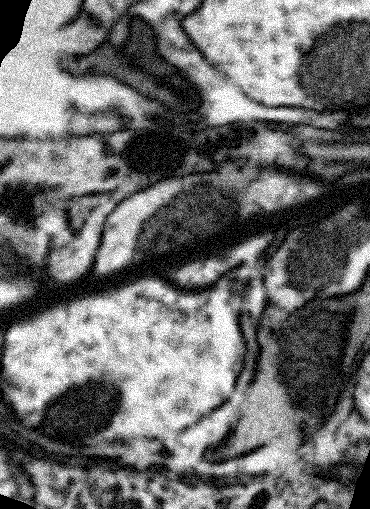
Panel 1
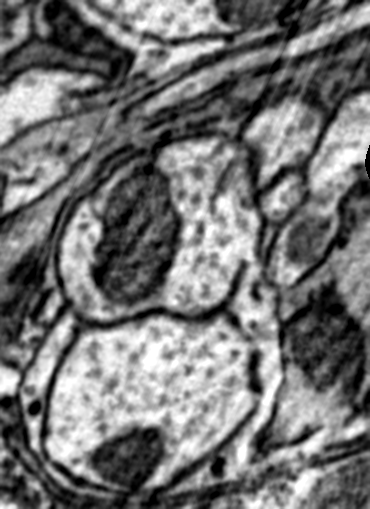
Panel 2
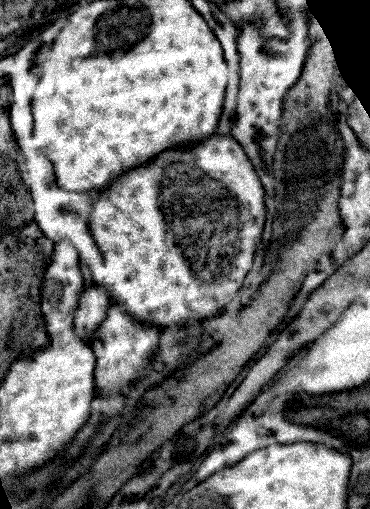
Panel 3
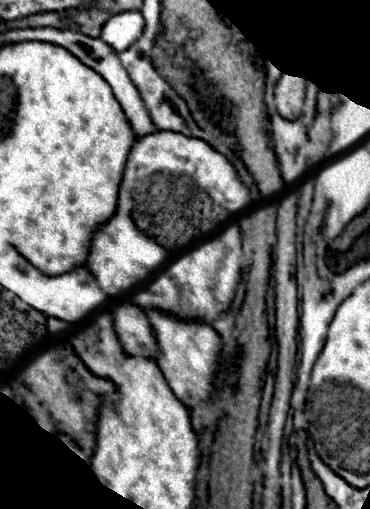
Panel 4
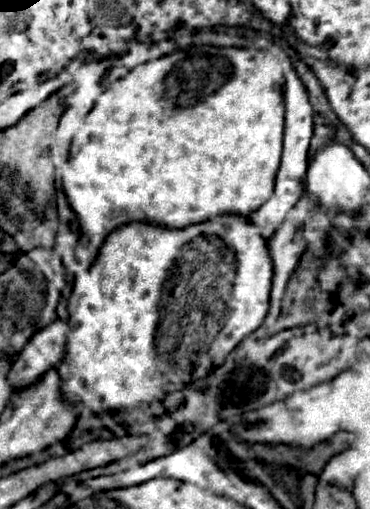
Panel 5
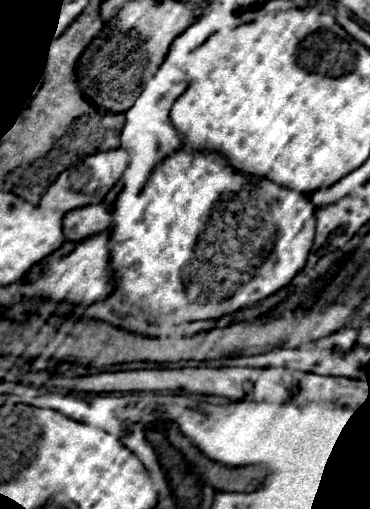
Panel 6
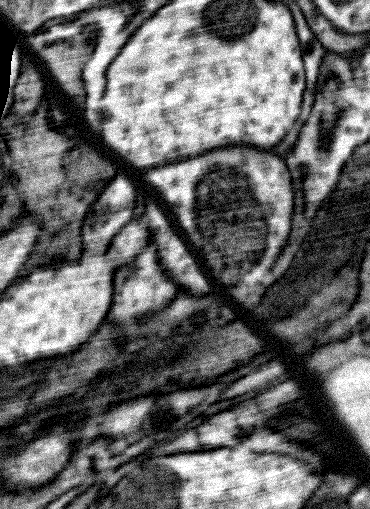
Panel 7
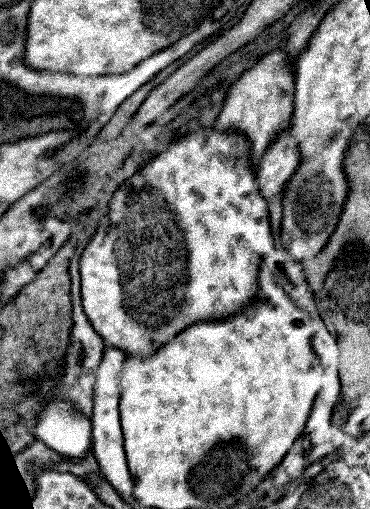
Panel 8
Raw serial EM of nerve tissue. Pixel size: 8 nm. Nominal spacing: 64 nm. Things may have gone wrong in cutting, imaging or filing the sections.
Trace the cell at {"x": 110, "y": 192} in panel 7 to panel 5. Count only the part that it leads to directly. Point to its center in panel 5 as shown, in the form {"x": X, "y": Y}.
{"x": 22, "y": 301}

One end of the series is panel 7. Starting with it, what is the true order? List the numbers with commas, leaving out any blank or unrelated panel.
7, 3, 6, 4, 2, 8, 5, 1

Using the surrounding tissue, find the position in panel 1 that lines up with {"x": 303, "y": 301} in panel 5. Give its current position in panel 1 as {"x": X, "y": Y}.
{"x": 68, "y": 218}

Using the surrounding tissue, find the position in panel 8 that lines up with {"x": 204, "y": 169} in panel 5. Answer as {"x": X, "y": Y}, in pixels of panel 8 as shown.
{"x": 185, "y": 379}

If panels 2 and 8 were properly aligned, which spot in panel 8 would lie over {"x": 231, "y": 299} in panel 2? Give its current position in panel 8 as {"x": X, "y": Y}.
{"x": 262, "y": 293}

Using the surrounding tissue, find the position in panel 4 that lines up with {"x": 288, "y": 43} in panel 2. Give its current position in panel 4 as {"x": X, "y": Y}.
{"x": 279, "y": 421}

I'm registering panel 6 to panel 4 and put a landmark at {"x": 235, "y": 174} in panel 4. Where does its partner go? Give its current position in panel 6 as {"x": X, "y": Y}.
{"x": 274, "y": 301}

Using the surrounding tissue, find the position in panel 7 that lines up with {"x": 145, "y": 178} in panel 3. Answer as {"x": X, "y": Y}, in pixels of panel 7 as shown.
{"x": 192, "y": 176}

